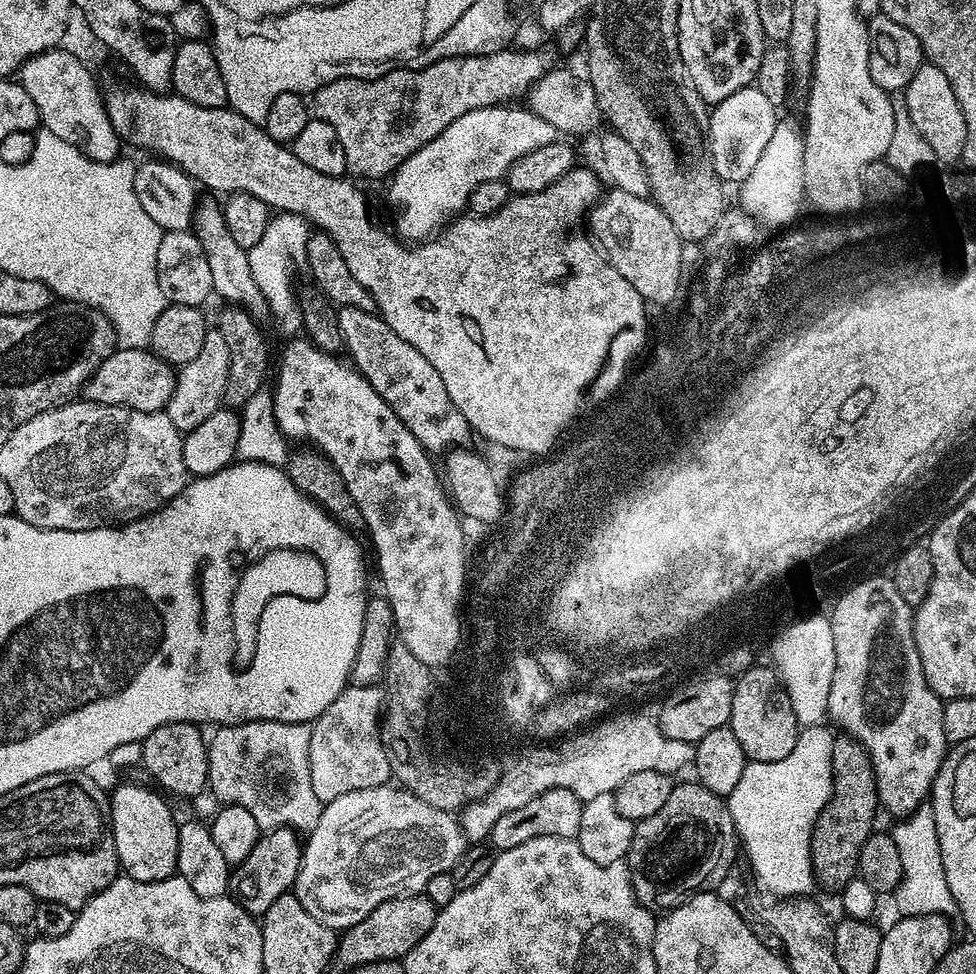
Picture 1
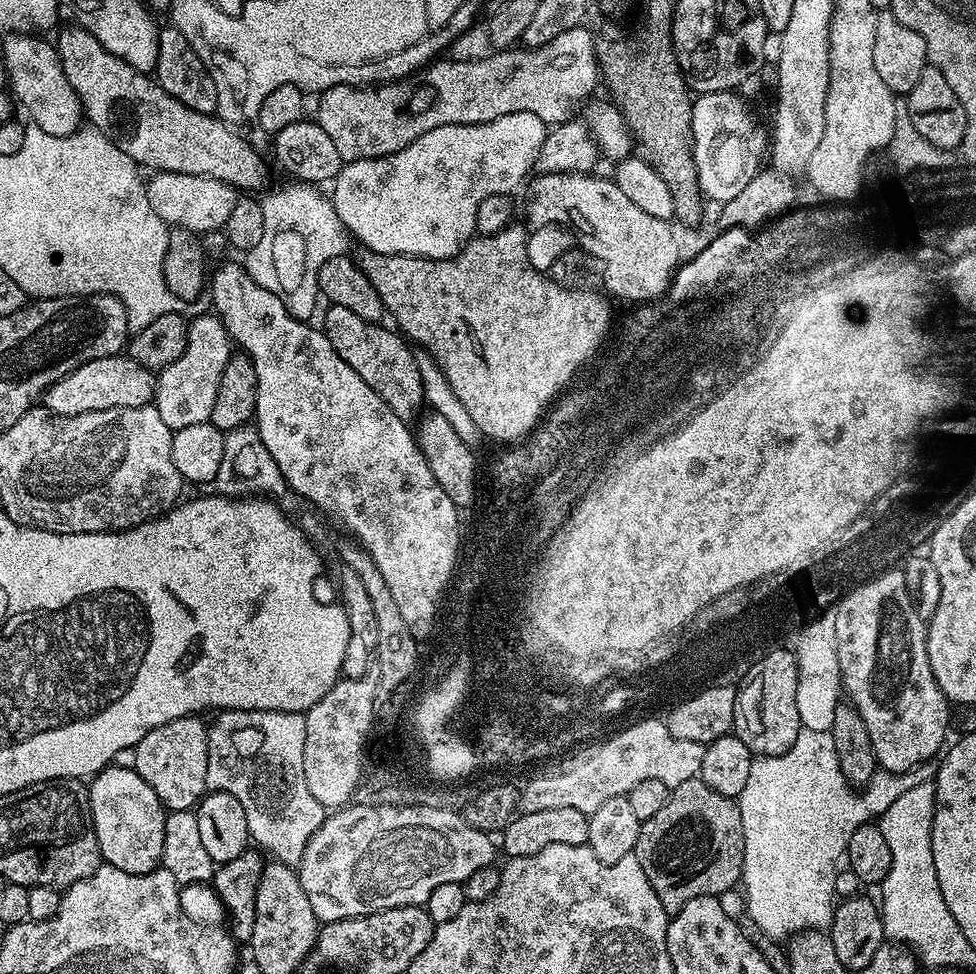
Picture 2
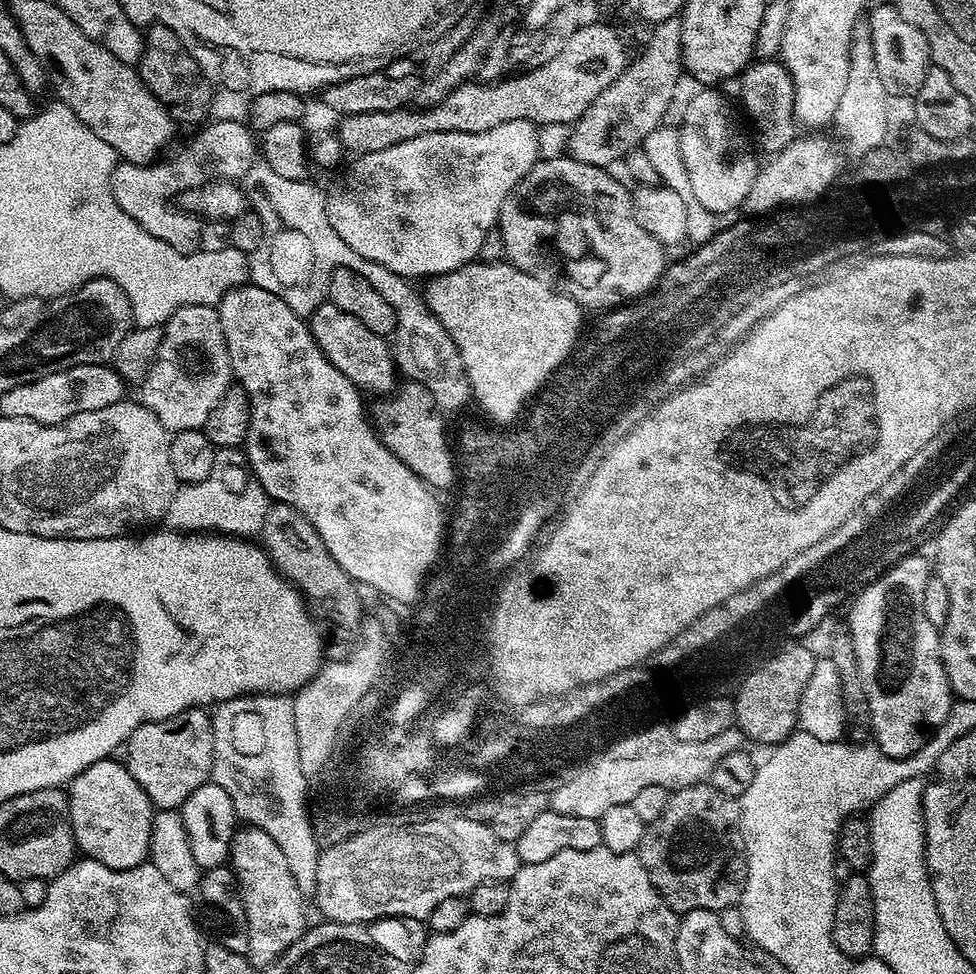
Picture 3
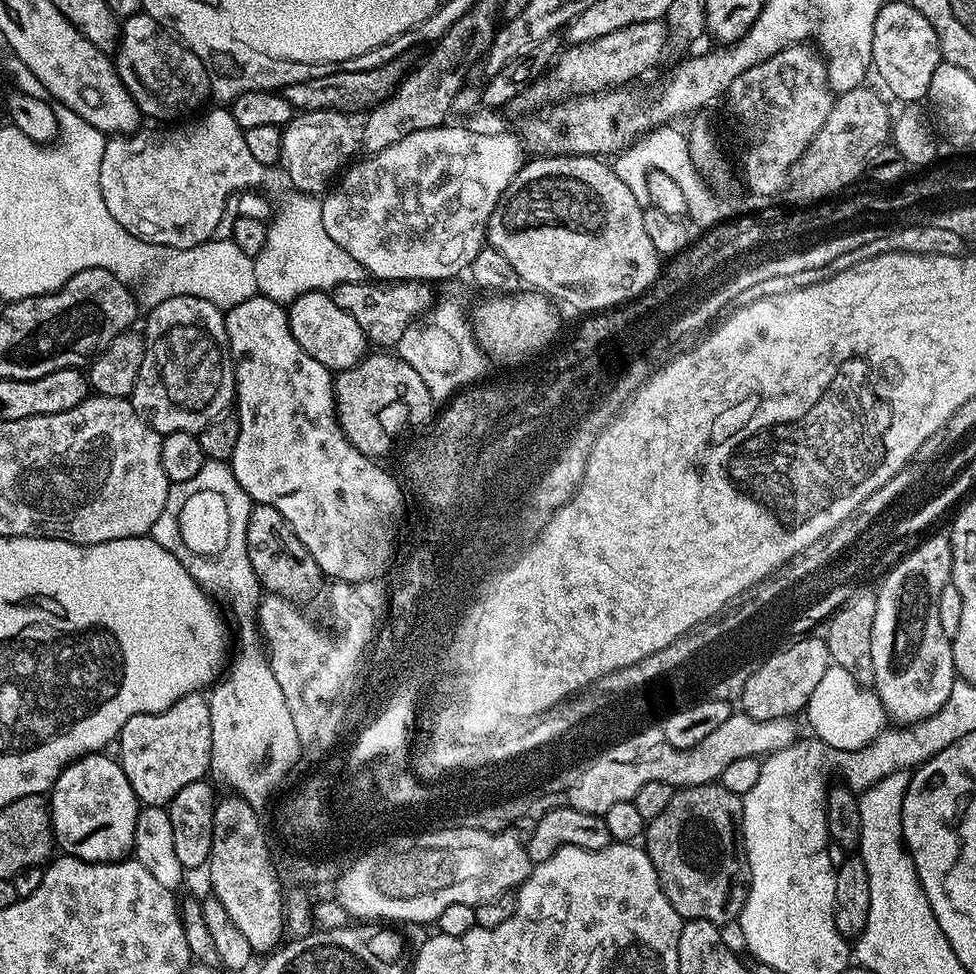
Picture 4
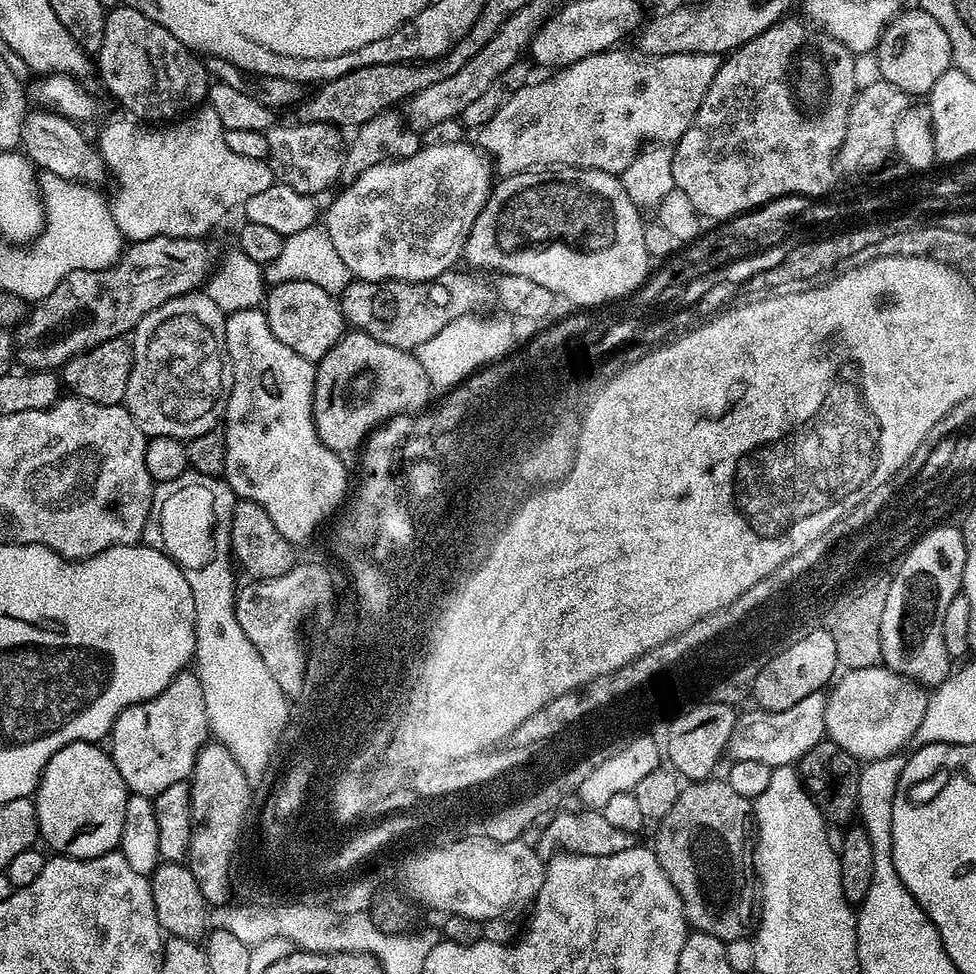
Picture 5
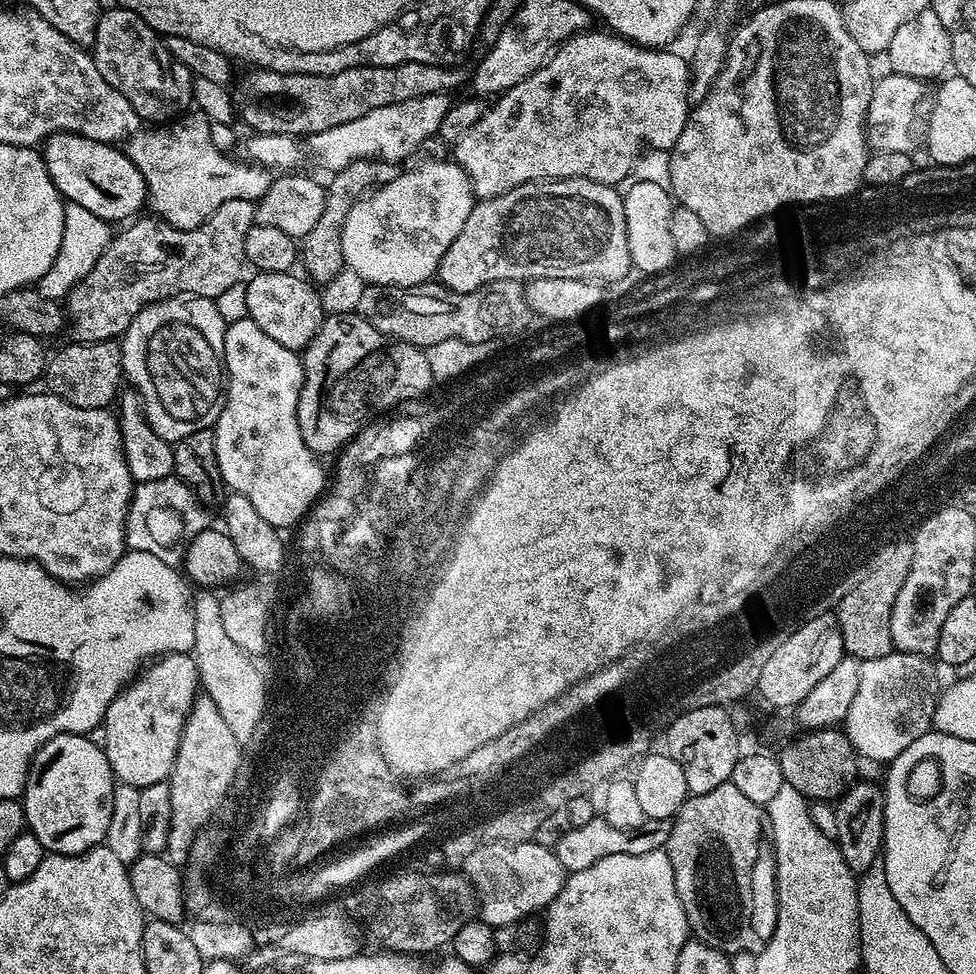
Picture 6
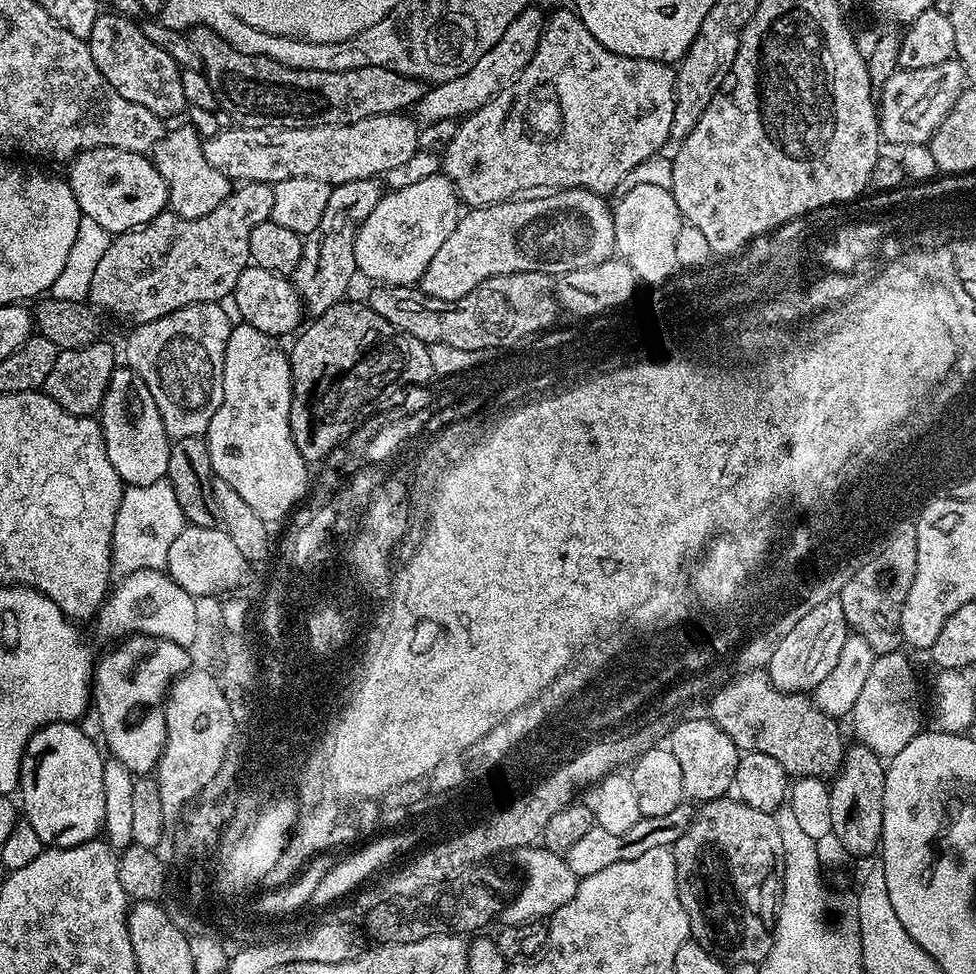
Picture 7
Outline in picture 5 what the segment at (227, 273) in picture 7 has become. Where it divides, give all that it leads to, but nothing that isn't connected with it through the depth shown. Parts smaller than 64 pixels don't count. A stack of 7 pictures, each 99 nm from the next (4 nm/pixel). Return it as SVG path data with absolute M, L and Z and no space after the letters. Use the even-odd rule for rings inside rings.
M169 236L138 240L129 243L123 249L120 259L108 268L74 270L66 274L66 278L62 278L62 282L58 282L58 286L50 290L45 300L39 301L33 307L36 309L33 312L31 309L15 329L15 359L19 363L21 360L23 367L28 370L56 370L102 342L119 336L127 337L135 329L136 323L146 314L150 314L150 310L162 306L167 300L197 291L203 280L205 283L210 267L208 268L208 248L204 243L200 238L187 240Z

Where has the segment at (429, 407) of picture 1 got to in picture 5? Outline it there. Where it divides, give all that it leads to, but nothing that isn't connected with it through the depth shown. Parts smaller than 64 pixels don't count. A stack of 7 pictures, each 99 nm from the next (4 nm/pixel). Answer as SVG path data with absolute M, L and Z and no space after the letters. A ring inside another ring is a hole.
M290 281L271 285L266 292L266 311L278 342L313 362L320 361L346 331L346 321L337 297L312 282Z

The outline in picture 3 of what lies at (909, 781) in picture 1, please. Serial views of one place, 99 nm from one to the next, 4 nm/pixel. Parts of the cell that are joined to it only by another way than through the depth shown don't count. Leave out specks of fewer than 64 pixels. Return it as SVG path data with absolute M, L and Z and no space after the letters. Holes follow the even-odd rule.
M925 555L921 560L906 558L888 574L879 579L880 584L870 588L862 599L849 610L847 635L854 642L858 668L862 670L862 686L868 699L868 719L874 742L883 752L894 758L914 754L928 741L936 727L950 714L954 693L946 678L946 670L940 653L940 633L926 618L926 588L930 579L930 560Z

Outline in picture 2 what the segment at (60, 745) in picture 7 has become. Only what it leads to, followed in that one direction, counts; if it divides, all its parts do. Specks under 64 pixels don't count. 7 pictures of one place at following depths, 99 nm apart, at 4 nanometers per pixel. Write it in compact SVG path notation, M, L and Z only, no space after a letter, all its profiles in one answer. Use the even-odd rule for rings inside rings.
M109 766L91 777L87 785L88 801L92 811L94 834L98 838L98 850L101 861L118 870L126 870L126 874L146 874L153 872L162 864L162 842L166 836L166 809L164 803L146 786L146 782L137 774L135 767L116 768Z

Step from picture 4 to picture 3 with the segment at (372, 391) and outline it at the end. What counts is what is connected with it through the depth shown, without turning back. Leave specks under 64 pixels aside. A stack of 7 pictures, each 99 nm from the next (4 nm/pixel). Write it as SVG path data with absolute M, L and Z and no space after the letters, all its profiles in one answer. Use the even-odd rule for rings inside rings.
M404 382L391 393L390 399L380 398L376 405L371 405L370 419L380 434L380 441L406 462L410 470L423 480L429 488L441 490L448 488L458 480L458 460L454 448L448 445L448 428L444 425L445 413L434 400L434 394L426 386L413 382Z

